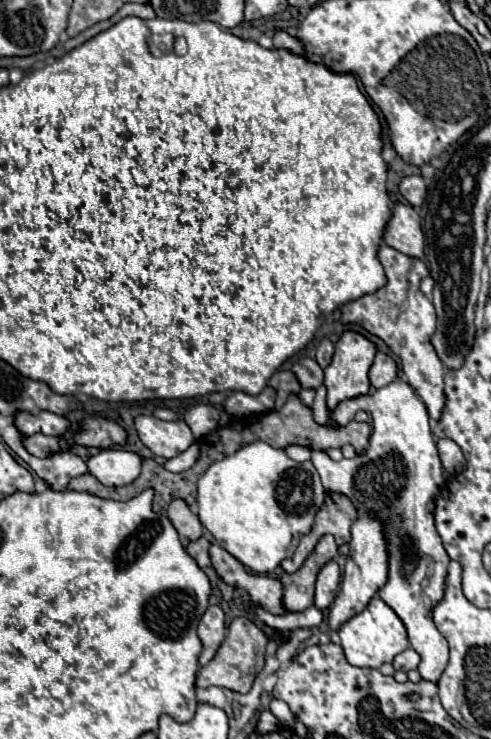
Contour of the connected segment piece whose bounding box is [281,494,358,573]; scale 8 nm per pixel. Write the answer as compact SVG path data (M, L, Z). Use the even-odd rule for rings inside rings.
M328 494L324 506L316 514L316 522L314 522L310 534L302 536L302 540L300 540L296 552L294 552L294 560L283 560L281 563L282 569L287 573L300 570L300 566L312 554L314 546L318 544L318 540L324 534L332 534L338 540L340 546L348 544L350 542L350 526L352 526L352 522L356 518L358 518L358 512L356 512L356 508L352 506L352 502L346 496Z

